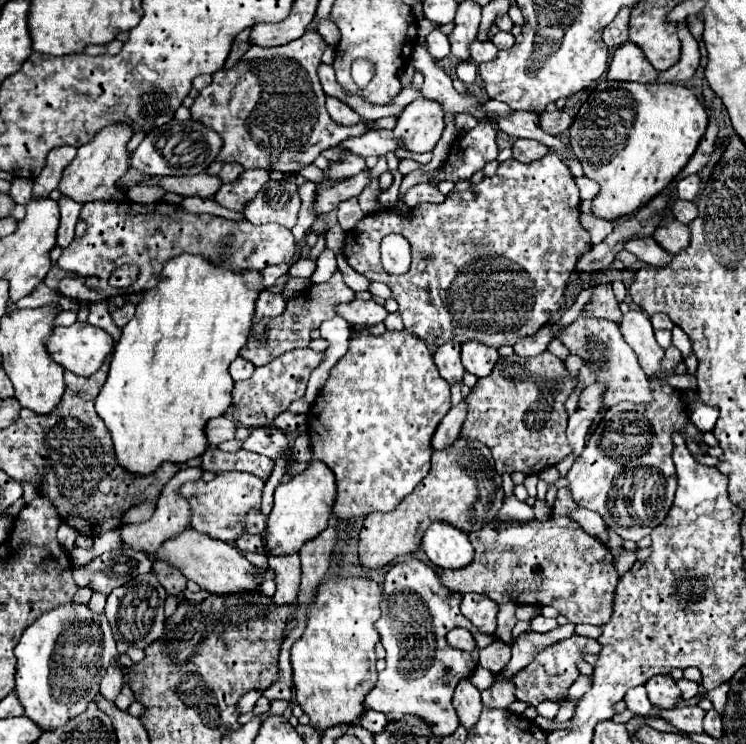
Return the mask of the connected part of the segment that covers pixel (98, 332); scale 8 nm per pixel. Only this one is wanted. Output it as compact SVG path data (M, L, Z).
M74 323L70 327L54 327L46 339L50 357L74 375L92 375L100 369L106 355L112 353L114 341L100 327Z

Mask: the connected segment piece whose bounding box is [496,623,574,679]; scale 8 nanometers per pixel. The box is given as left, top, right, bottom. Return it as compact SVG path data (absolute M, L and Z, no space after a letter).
M568 623L564 627L558 627L554 631L548 633L534 633L534 631L526 631L522 635L518 635L518 639L512 643L512 659L508 661L508 665L502 669L502 673L496 675L496 679L510 679L514 677L520 669L524 669L540 651L544 651L546 647L568 639L574 635L574 625Z

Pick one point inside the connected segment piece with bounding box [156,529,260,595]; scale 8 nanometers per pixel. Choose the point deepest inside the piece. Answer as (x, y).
(217, 567)

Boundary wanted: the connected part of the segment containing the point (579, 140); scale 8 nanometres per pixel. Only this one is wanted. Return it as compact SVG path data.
M600 79L588 99L582 103L568 129L570 149L574 157L582 163L584 175L600 185L598 195L592 199L592 215L598 219L614 221L618 217L632 215L638 207L644 207L682 171L682 167L696 151L696 145L700 143L702 133L706 131L706 125L708 113L704 105L690 89L682 85L636 85Z

